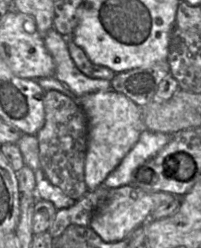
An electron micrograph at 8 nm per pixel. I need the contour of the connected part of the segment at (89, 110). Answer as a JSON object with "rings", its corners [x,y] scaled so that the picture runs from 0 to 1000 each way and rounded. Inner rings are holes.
{"rings":[[[557,359],[453,371],[393,391],[393,419],[433,476],[433,609],[418,722],[443,766],[502,750],[721,520],[701,431],[622,383]]]}

